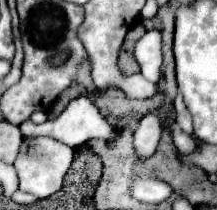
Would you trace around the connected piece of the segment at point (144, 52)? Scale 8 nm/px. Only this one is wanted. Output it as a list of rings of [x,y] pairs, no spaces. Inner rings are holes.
[[[147,31],[135,45],[135,59],[139,63],[141,75],[153,83],[159,81],[161,69],[161,33]]]

